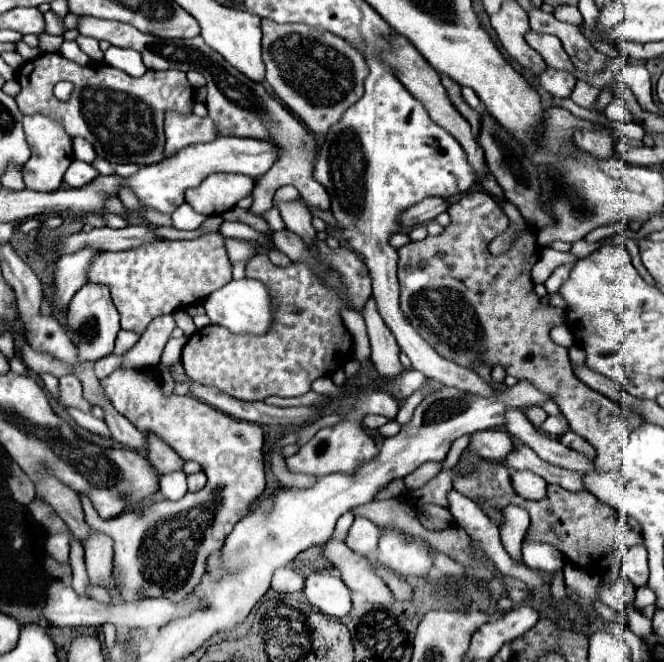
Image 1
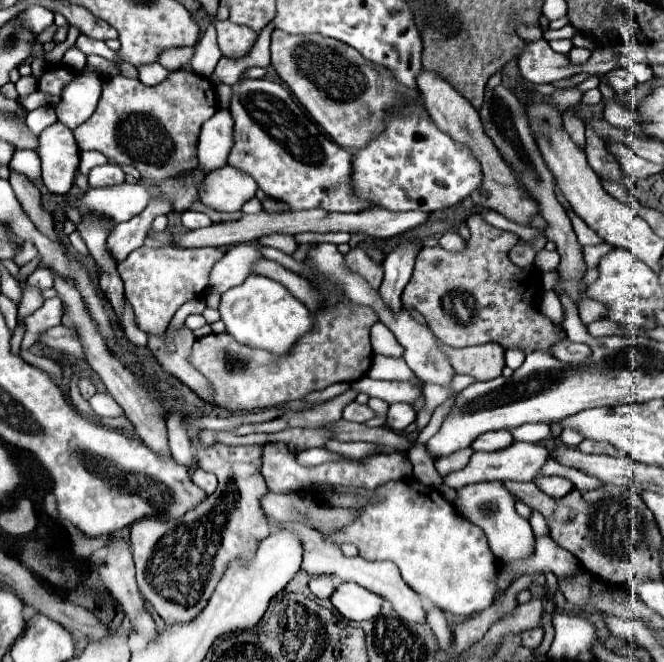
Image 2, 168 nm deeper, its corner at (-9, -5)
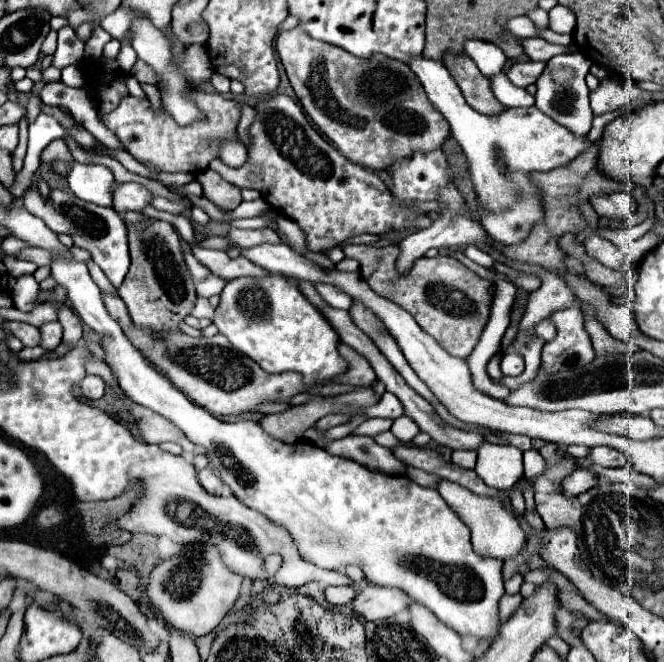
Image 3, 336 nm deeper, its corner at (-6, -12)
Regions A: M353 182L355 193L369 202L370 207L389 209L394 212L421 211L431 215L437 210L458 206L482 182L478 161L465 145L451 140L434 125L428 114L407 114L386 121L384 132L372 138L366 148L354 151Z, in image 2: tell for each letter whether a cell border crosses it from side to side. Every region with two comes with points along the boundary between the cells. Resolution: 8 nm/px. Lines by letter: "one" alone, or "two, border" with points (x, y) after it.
A: one

